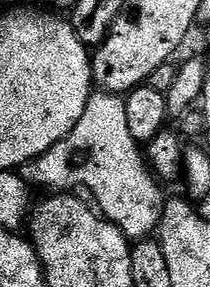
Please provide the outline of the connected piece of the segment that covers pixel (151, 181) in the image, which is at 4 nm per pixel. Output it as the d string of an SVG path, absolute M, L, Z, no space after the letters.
M111 92L92 94L81 120L65 138L46 151L41 158L20 168L20 175L32 186L45 187L55 193L89 191L100 214L117 224L132 241L141 241L157 230L167 200L141 145L129 130L126 100Z

